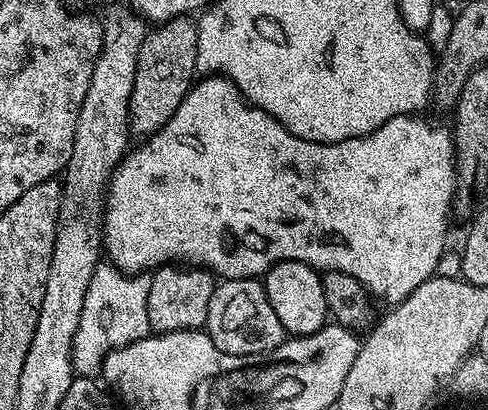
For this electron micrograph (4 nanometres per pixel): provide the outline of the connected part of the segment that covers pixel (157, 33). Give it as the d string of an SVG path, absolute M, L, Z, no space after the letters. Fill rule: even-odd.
M178 16L164 24L152 27L145 42L141 42L141 54L137 58L137 78L133 78L133 94L129 98L130 131L139 138L152 136L173 114L187 96L191 85L196 83L197 34L196 21Z

